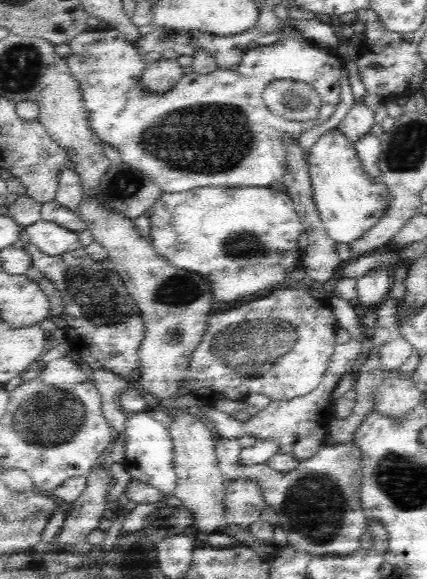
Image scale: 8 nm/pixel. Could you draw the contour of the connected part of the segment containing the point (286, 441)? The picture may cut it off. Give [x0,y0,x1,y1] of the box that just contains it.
[192,320,368,460]

